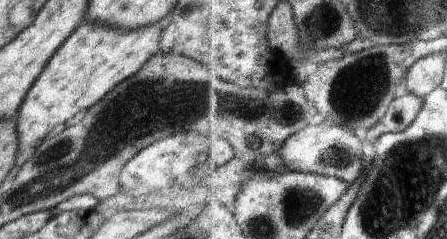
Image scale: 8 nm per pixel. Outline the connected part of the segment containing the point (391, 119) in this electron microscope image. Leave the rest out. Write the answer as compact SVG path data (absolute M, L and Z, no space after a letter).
M409 91L407 95L398 97L393 102L393 109L389 109L383 119L383 123L387 125L387 131L399 133L411 127L419 117L419 113L423 111L423 101L425 101L423 97Z

